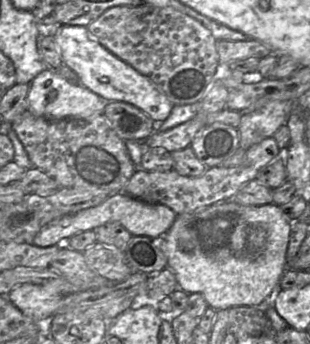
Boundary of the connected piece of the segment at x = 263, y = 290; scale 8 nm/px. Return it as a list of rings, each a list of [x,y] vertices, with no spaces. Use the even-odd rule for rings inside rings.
[[[231,199],[179,214],[164,235],[167,268],[175,275],[181,290],[187,294],[203,295],[208,306],[216,311],[236,306],[257,306],[270,295],[287,270],[286,252],[292,223],[276,204],[248,206]],[[211,218],[230,220],[227,243],[212,251],[184,251],[185,240],[190,240],[190,228],[199,220]]]

